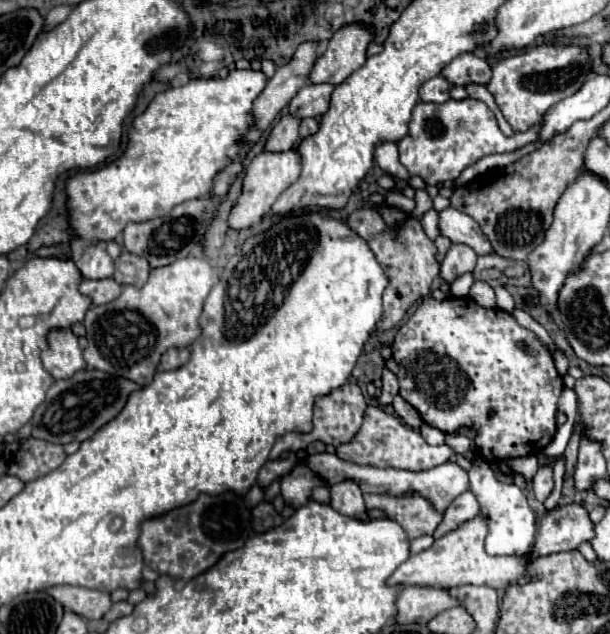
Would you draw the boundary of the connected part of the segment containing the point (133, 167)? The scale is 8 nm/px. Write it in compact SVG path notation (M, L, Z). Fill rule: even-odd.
M235 69L229 71L225 79L193 79L187 85L157 93L145 113L135 117L123 157L93 173L77 173L67 181L67 209L73 231L81 239L113 241L129 221L149 221L163 217L169 213L169 209L183 201L207 197L213 189L215 177L241 153L241 143L255 125L253 101L261 95L265 85L267 77L263 71Z

